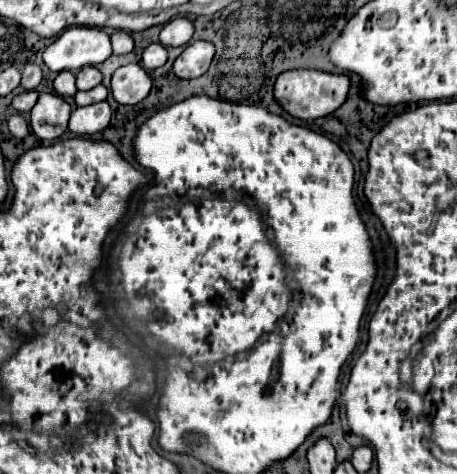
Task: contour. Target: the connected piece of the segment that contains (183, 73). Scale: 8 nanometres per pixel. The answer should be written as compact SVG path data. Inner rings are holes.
M193 41L187 49L177 57L173 71L179 79L195 79L207 73L215 55L215 45L209 41Z

